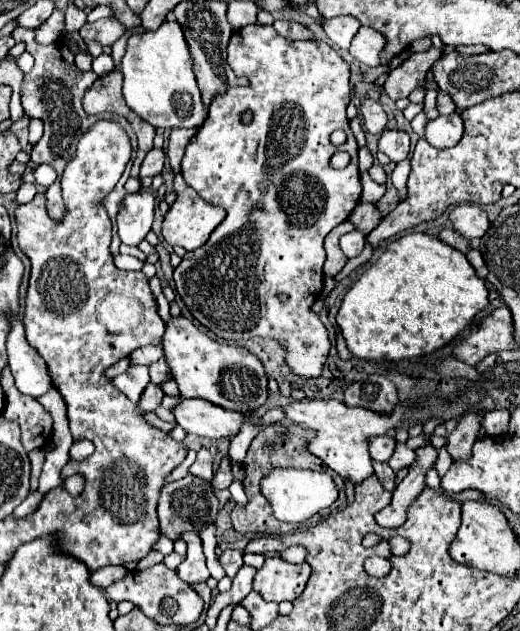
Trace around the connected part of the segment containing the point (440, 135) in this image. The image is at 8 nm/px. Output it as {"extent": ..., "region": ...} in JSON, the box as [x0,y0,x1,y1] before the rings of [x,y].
{"extent":[424,115,464,149],"region":[[[440,115],[434,121],[426,123],[424,137],[432,147],[444,149],[444,147],[454,147],[460,141],[460,135],[464,133],[464,125],[460,123],[460,115]]]}

